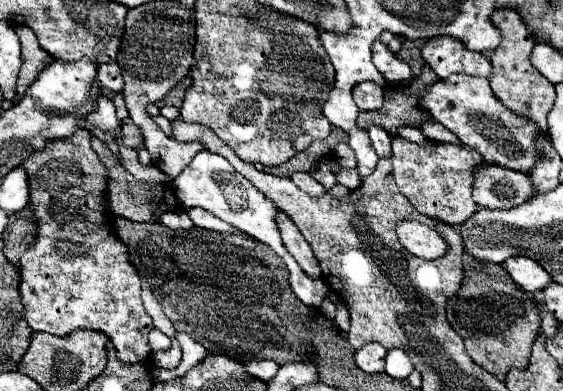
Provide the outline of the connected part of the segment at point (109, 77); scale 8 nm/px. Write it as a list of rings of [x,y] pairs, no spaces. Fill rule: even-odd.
[[[114,61],[112,63],[104,63],[104,65],[98,67],[98,79],[100,79],[102,87],[106,87],[108,91],[114,91],[114,93],[120,93],[122,87],[124,87],[120,67]]]

